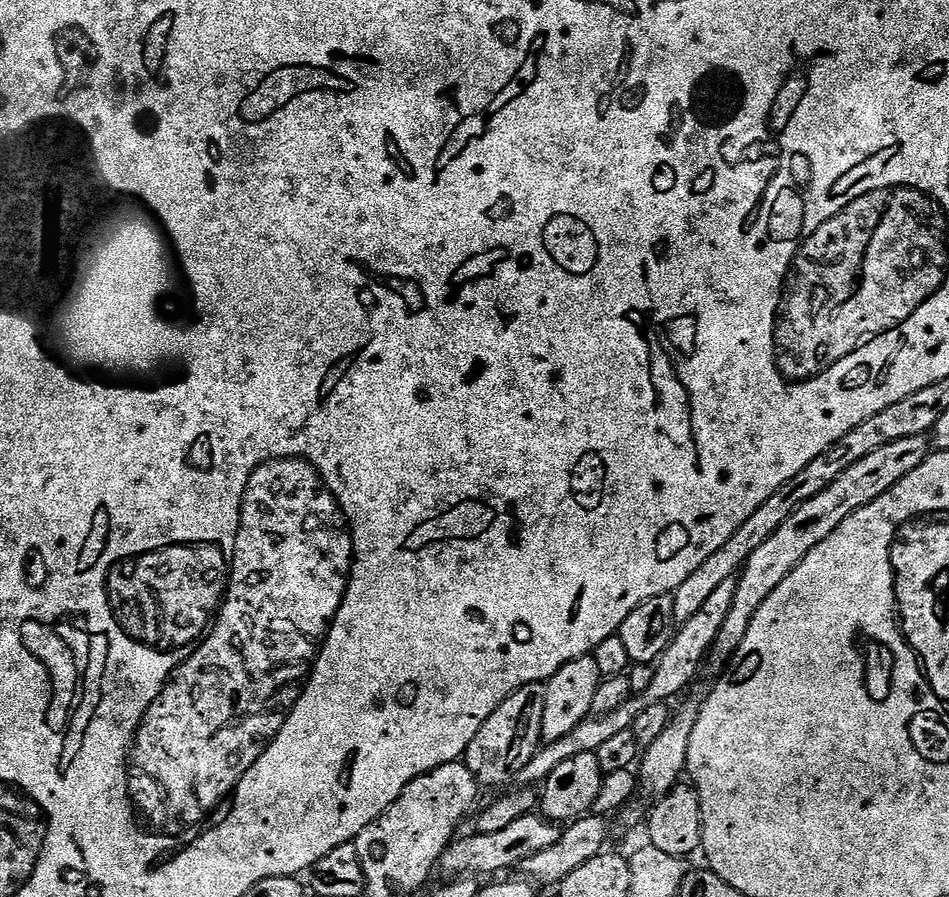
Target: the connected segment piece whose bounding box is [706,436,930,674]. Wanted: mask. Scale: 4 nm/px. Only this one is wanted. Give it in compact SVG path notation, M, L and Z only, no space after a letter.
M928 436L902 438L899 442L890 442L890 446L874 450L874 454L866 454L862 462L854 462L854 466L850 466L850 470L846 470L846 474L842 474L838 482L830 482L830 486L826 486L822 494L814 494L810 502L798 506L795 514L786 518L786 522L782 522L782 526L774 530L774 535L767 542L762 542L762 546L758 546L758 550L754 550L754 554L750 554L750 558L745 562L738 576L737 593L734 595L732 609L717 640L713 642L711 653L706 660L707 667L712 667L713 673L716 674L723 672L738 646L742 646L742 638L746 638L746 630L750 630L750 622L758 606L762 606L762 602L766 602L766 598L770 598L770 594L774 594L774 590L782 586L782 582L798 567L802 558L806 558L806 554L810 554L814 546L826 542L826 538L830 538L830 534L834 534L834 530L838 530L838 526L842 526L842 522L846 522L850 514L886 494L886 490L890 490L899 480L906 478L910 470L918 470L918 466L922 466L929 454Z

